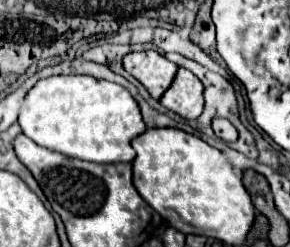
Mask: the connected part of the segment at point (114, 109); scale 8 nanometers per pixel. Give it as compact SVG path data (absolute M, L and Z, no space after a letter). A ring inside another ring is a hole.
M56 75L38 81L26 95L18 123L38 145L94 163L132 163L132 139L146 131L140 107L118 83L88 75Z

